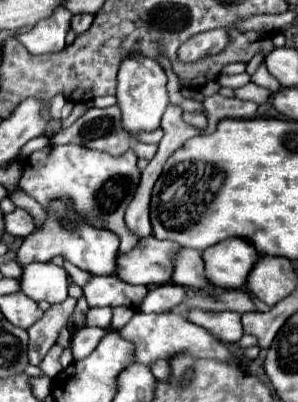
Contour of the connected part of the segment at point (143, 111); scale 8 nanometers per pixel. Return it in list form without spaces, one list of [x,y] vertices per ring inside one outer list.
[[[136,51],[126,55],[118,71],[116,99],[122,109],[122,127],[130,131],[132,139],[136,139],[140,131],[154,131],[156,127],[160,127],[162,113],[168,105],[168,91],[166,91],[166,73],[158,65],[158,61],[152,57],[144,57],[142,53]]]

